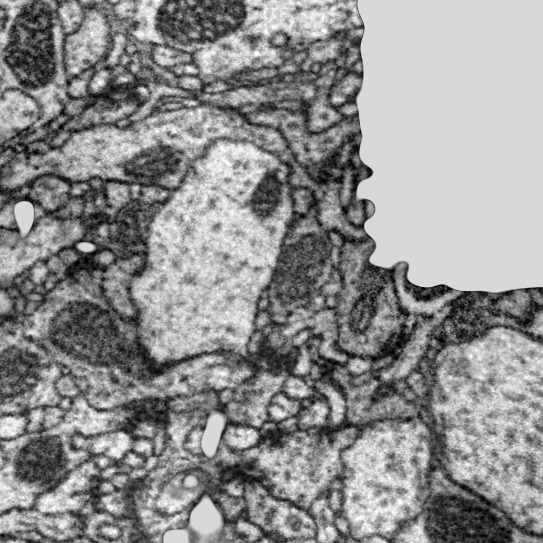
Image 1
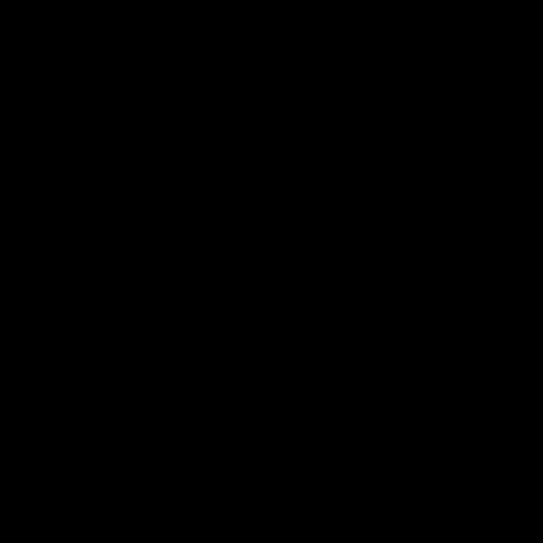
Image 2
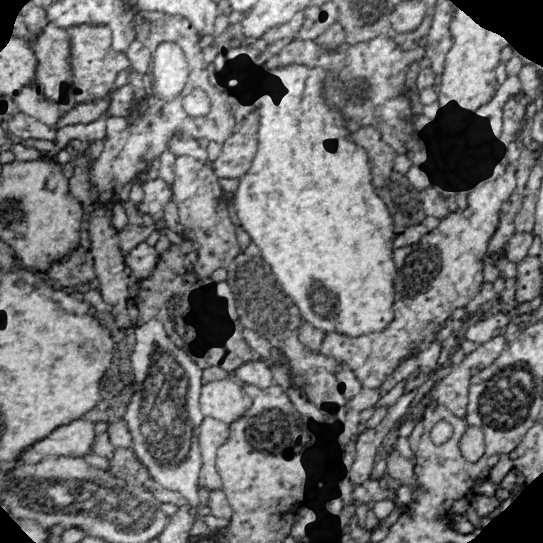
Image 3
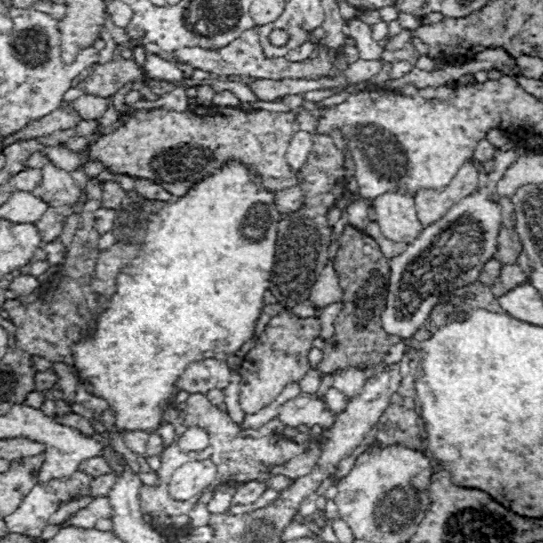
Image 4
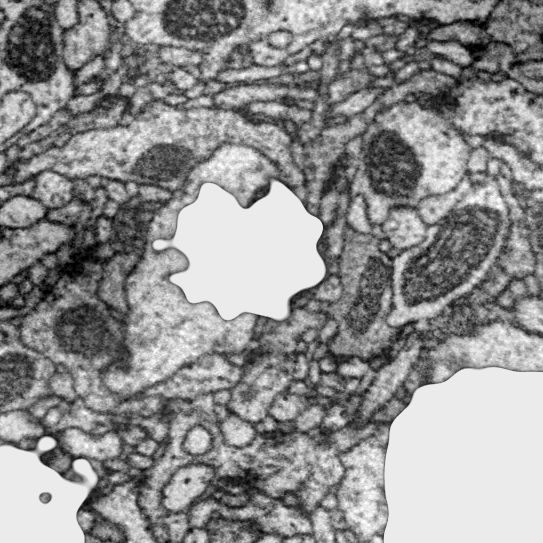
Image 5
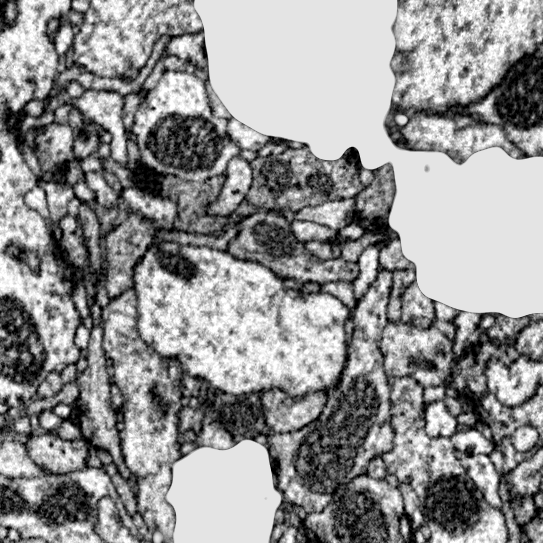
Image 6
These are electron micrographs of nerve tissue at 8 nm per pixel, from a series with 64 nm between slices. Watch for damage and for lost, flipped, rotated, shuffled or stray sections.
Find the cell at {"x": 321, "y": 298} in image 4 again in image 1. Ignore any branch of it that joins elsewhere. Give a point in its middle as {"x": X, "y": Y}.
{"x": 335, "y": 286}

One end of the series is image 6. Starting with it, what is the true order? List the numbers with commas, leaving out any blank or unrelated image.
6, 1, 5, 3, 4

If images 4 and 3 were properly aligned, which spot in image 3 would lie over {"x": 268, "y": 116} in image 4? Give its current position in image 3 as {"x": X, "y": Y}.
{"x": 390, "y": 372}

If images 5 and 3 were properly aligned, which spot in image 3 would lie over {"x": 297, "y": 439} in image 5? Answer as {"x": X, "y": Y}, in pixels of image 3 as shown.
{"x": 129, "y": 179}

